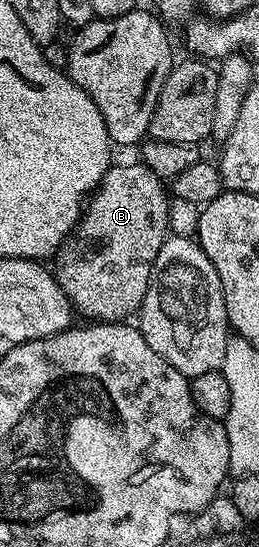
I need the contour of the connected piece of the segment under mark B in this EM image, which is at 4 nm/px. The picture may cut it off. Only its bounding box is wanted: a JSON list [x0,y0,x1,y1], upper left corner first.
[52,164,170,323]

